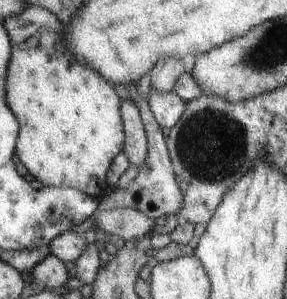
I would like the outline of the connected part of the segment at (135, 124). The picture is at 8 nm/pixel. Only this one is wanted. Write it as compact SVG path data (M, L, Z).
M122 100L120 114L125 132L124 154L128 156L130 164L140 166L144 162L145 155L148 154L148 139L140 110L131 100Z

